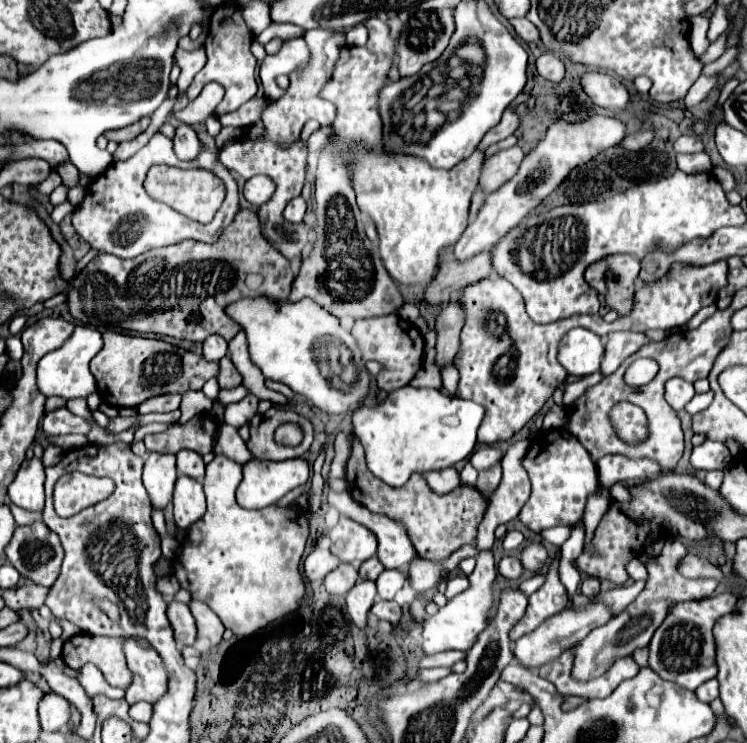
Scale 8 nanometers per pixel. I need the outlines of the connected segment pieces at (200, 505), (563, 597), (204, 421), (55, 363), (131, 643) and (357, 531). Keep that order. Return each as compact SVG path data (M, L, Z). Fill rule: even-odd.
M178 476L174 486L174 520L186 530L192 522L200 520L206 512L206 498L202 484L188 476Z
M552 562L548 566L544 586L528 598L526 614L512 626L512 630L508 634L510 640L516 642L520 636L524 636L530 630L534 630L536 626L540 626L546 618L550 618L550 616L558 614L560 610L564 610L568 606L568 602L570 602L568 592L566 592L566 588L562 586L562 582L558 578L558 564Z
M198 414L186 424L174 424L158 434L146 434L144 442L150 452L156 450L162 454L176 454L184 448L190 448L204 456L212 452L216 430L218 422L212 414Z
M76 324L74 332L70 334L68 342L64 342L62 348L54 350L52 354L46 354L36 368L36 386L38 390L50 398L50 396L62 396L66 400L70 398L88 398L92 392L96 392L96 382L92 378L92 372L88 370L88 362L102 350L102 334L96 328Z
M124 638L122 648L132 672L132 682L126 688L128 704L136 704L140 700L146 700L150 704L156 702L168 684L162 658L152 646L142 646L138 638Z
M340 516L338 524L330 530L328 536L332 540L330 550L340 558L340 562L360 564L376 554L376 536L352 518Z

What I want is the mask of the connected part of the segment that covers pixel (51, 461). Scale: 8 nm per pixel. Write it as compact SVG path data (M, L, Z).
M50 445L45 449L41 461L45 467L50 467L57 464L63 456L64 451L60 447Z

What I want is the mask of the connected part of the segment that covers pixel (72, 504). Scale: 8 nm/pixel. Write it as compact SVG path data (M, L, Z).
M80 472L66 474L56 482L54 488L54 508L62 518L74 516L76 512L94 506L112 494L112 480L86 476Z

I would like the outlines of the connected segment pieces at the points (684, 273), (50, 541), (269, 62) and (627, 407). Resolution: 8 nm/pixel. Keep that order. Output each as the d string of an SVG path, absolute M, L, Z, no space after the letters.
M724 260L708 264L708 266L674 266L666 278L654 284L646 284L636 290L636 300L632 310L618 320L616 324L604 322L600 314L592 314L592 332L598 336L606 336L608 332L614 330L632 330L632 332L644 332L650 328L660 328L660 330L670 330L670 328L680 328L686 326L688 320L704 306L710 306L716 302L716 294L722 286L726 286L726 272L728 266Z
M34 522L30 526L18 526L4 552L10 560L10 564L20 572L20 576L24 576L36 584L48 586L48 588L56 582L56 578L60 574L62 558L64 558L60 540L56 538L56 534L52 530L48 530L48 526L44 522Z
M304 38L286 40L278 54L266 56L260 66L260 80L264 84L264 94L268 98L278 98L276 76L290 74L296 68L302 68L308 60L308 46Z
M630 402L616 404L610 418L612 418L612 424L614 424L618 436L624 438L624 442L628 442L628 444L638 444L648 436L646 414Z

